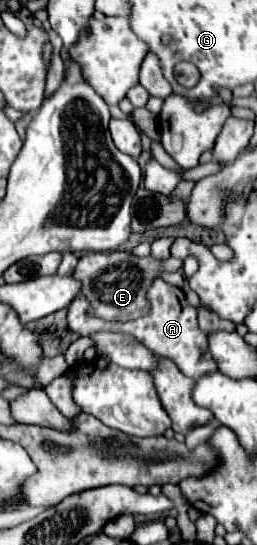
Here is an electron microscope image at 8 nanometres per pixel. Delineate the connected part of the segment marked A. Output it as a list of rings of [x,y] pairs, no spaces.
[[[155,278],[153,284],[147,288],[147,302],[149,302],[149,312],[137,320],[129,320],[129,322],[117,322],[117,320],[101,320],[97,316],[89,314],[89,300],[85,300],[85,296],[77,296],[71,306],[69,306],[69,314],[67,314],[67,322],[69,328],[81,336],[87,336],[89,332],[97,332],[97,330],[111,330],[111,332],[125,332],[135,336],[141,344],[145,344],[151,352],[165,356],[169,360],[173,360],[177,364],[177,368],[189,376],[203,376],[207,372],[217,370],[215,362],[211,360],[211,356],[207,354],[207,340],[205,334],[199,330],[197,326],[197,314],[195,308],[191,304],[181,304],[179,296],[175,294],[175,288],[167,282],[163,282],[161,278]]]

